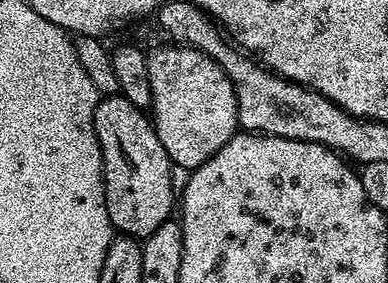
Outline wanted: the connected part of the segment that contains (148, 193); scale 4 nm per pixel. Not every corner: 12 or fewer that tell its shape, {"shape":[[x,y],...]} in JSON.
{"shape":[[102,96],[108,218],[145,238],[176,208],[172,165],[151,117]]}

